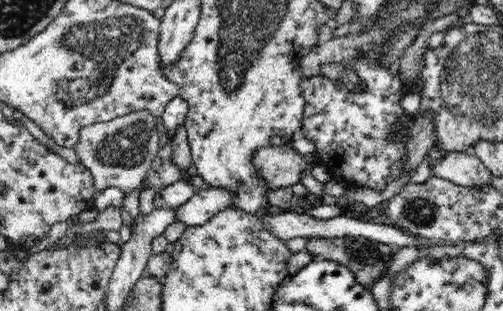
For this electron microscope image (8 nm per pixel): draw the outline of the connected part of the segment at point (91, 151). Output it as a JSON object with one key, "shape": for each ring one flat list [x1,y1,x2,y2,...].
{"shape":[[141,109,110,121,82,127,80,139,74,149,81,163,91,171,95,191,116,187,128,194,140,187,145,179,154,157,160,151,161,137,163,133,160,117]]}

